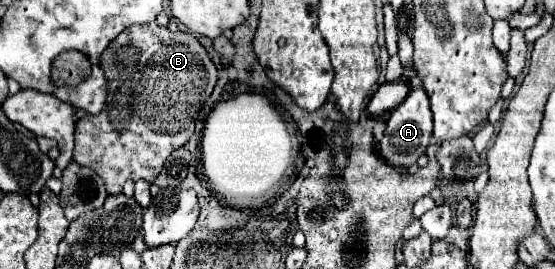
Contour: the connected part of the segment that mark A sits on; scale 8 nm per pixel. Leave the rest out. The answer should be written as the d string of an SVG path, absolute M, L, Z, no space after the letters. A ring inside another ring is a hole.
M411 89L405 101L389 115L385 135L379 141L381 155L395 167L411 167L425 153L431 139L431 129L433 129L433 117L427 93L423 89Z

